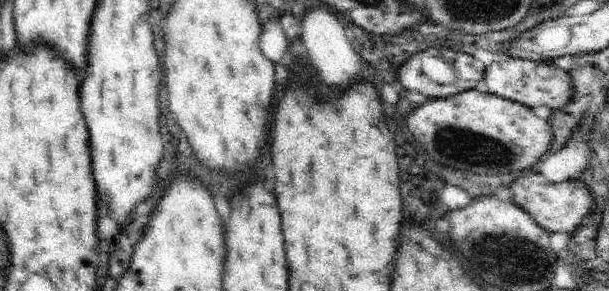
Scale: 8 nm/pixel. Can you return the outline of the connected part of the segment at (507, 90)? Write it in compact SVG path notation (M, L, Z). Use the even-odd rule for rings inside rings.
M509 56L503 62L494 62L487 67L484 79L475 88L482 93L493 93L503 98L520 102L528 107L549 106L559 110L567 106L576 94L572 76L562 68L538 61Z

